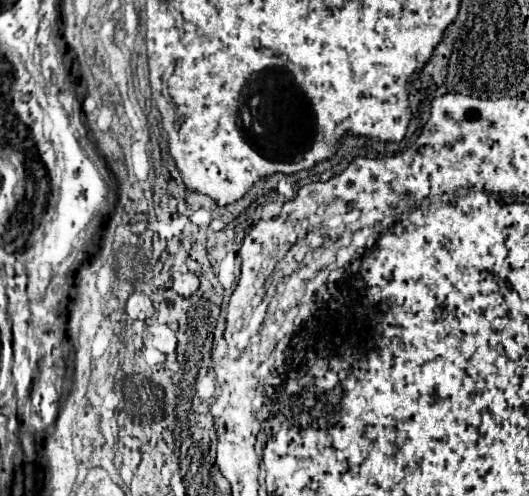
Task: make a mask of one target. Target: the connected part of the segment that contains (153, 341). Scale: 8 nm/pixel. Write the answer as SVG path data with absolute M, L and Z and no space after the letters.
M150 325L144 331L142 339L144 339L146 347L154 347L154 349L158 349L164 355L176 351L176 335L166 325Z

